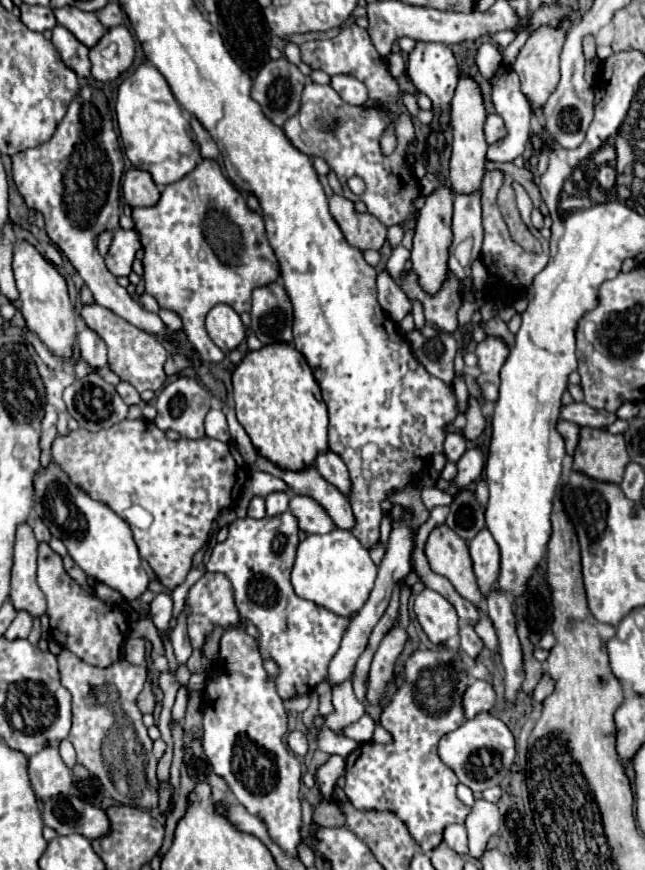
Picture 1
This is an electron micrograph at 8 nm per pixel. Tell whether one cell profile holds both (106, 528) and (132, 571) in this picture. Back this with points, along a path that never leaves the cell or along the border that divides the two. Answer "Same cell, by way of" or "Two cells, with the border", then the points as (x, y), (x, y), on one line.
Same cell, by way of (126, 578)

